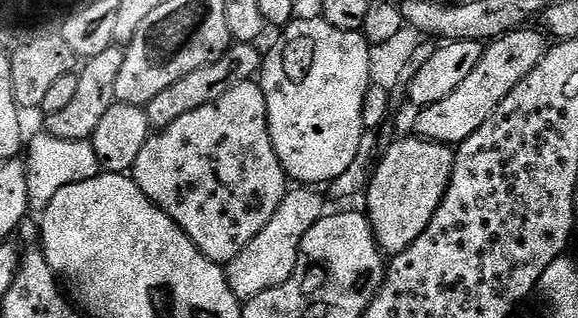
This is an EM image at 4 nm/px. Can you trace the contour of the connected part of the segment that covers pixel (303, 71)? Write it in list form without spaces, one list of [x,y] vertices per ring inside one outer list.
[[[322,17],[314,20],[293,21],[281,31],[281,34],[283,40],[290,43],[287,46],[274,46],[270,51],[267,49],[260,71],[260,85],[268,108],[268,128],[270,129],[272,148],[276,148],[276,156],[284,168],[287,179],[294,181],[295,178],[298,181],[295,183],[305,184],[310,188],[318,188],[321,187],[321,182],[329,184],[336,180],[338,176],[343,175],[348,166],[356,159],[356,154],[360,149],[360,140],[364,133],[362,129],[364,96],[372,85],[372,78],[370,78],[370,53],[372,53],[372,47],[367,42],[365,34],[361,32],[344,32],[340,28],[332,28],[332,24],[328,24]]]

